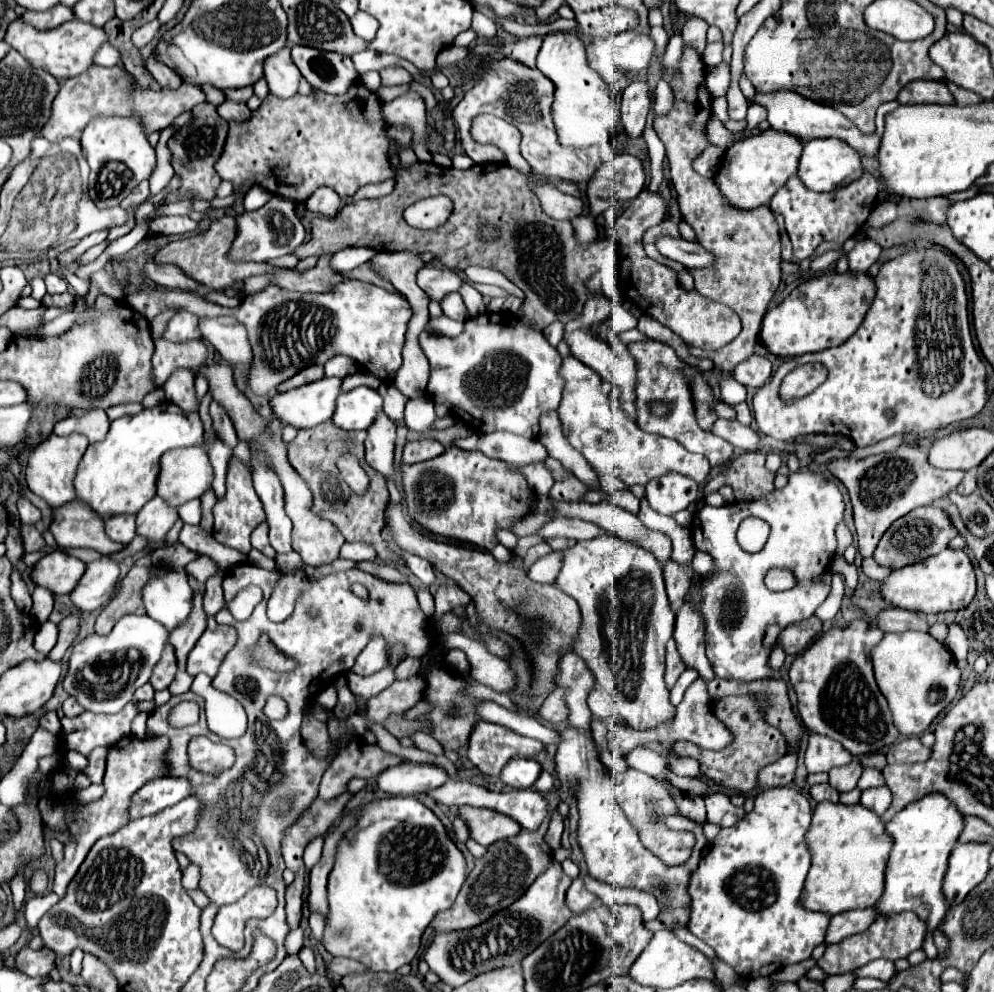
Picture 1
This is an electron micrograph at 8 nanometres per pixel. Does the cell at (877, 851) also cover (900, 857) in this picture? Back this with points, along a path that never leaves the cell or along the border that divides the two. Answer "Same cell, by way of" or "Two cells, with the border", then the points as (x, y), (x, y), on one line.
Two cells, with the border (874, 907), (875, 902), (883, 894), (888, 853), (891, 853), (892, 848), (892, 837), (885, 830), (886, 823)

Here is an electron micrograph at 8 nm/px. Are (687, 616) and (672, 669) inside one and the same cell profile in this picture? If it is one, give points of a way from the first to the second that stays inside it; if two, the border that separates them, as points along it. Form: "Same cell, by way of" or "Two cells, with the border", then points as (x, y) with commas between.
Two cells, with the border (673, 637), (675, 639), (676, 649), (679, 651), (679, 656), (681, 657), (681, 660), (683, 660), (683, 664), (686, 666), (686, 669)

